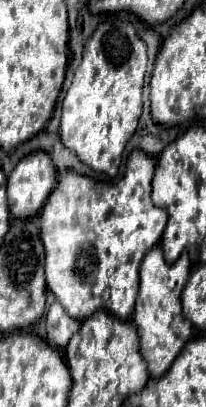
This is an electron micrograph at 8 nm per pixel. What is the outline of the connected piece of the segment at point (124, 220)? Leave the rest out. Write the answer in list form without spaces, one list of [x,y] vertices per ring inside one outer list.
[[[132,151],[126,173],[118,183],[98,183],[74,171],[60,173],[60,183],[52,191],[52,199],[40,213],[40,237],[46,249],[46,287],[56,295],[64,311],[82,321],[94,311],[110,311],[118,319],[130,319],[138,295],[138,269],[144,255],[160,243],[166,211],[150,203],[150,183],[154,177],[154,159],[144,151]]]

